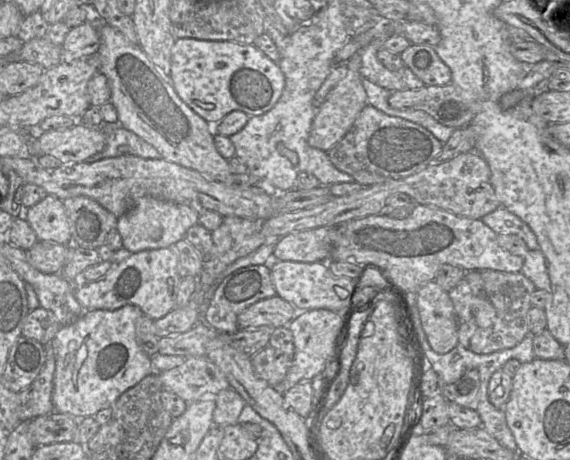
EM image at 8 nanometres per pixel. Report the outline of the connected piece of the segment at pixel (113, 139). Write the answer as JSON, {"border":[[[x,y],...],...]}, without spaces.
{"border":[[[102,123],[101,126],[103,126],[103,130],[106,133],[106,146],[101,152],[87,158],[85,162],[93,163],[124,154],[144,159],[162,158],[161,154],[151,144],[120,124]]]}

